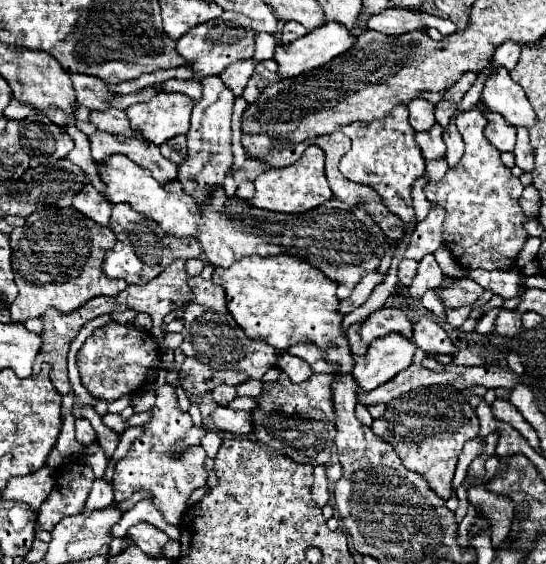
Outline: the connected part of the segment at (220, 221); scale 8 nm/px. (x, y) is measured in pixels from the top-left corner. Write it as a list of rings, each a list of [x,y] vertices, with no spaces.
[[[111,155],[99,163],[99,179],[105,185],[103,197],[109,203],[129,203],[133,211],[157,221],[165,231],[177,237],[197,237],[211,265],[227,269],[235,261],[249,255],[295,255],[321,269],[329,279],[337,281],[339,299],[347,299],[359,279],[377,269],[379,257],[391,243],[381,235],[381,231],[377,231],[377,225],[369,219],[365,209],[345,207],[345,203],[337,199],[329,199],[321,207],[307,213],[287,215],[257,209],[239,197],[227,199],[221,189],[213,195],[213,203],[209,203],[209,207],[197,207],[197,203],[187,199],[189,195],[181,191],[179,181],[165,183],[165,187],[161,187],[149,171],[137,167],[125,155]]]

